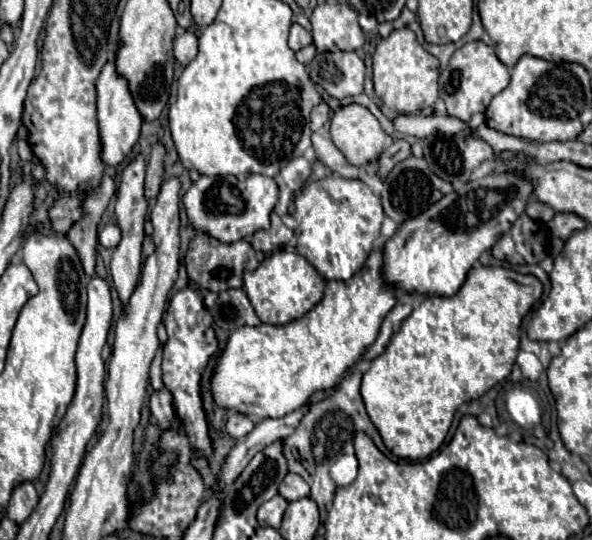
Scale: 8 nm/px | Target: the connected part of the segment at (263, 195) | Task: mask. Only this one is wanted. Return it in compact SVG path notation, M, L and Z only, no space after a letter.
M251 174L239 182L235 176L201 176L183 196L189 226L197 234L209 234L219 242L237 242L253 236L257 230L269 230L269 214L277 202L277 184L273 178Z

